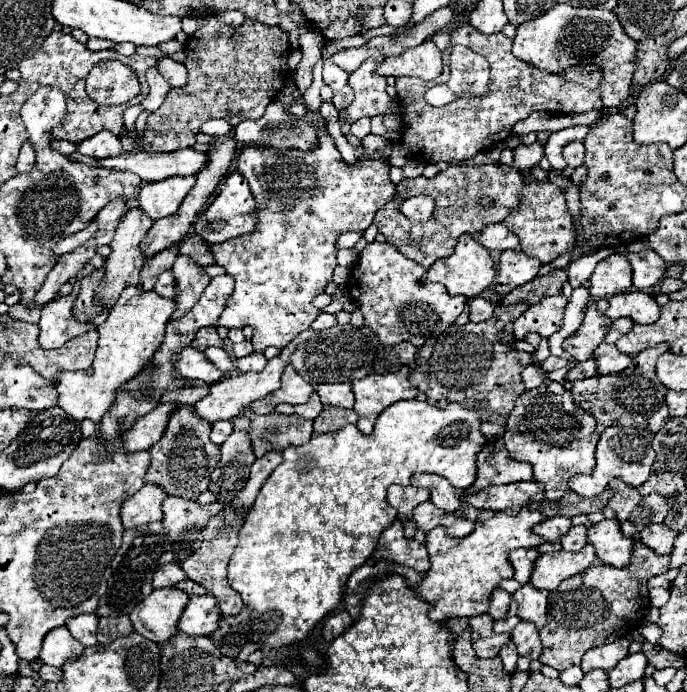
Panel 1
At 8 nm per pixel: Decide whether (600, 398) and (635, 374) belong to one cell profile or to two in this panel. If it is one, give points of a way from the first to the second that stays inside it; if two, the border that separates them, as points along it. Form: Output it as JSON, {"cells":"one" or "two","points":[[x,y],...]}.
{"cells":"one","points":[[616,387]]}

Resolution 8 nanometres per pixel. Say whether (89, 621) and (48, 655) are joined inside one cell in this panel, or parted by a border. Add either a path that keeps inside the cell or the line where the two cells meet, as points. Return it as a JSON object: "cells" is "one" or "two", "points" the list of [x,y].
{"cells":"two","points":[[65,625],[69,629],[69,632],[71,632],[71,634],[73,635],[73,638],[75,640],[78,640],[84,647]]}

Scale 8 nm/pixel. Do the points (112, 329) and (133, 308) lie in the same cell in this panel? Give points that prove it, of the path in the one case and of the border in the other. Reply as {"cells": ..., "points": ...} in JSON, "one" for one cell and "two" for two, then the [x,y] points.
{"cells":"one","points":[[121,320]]}

